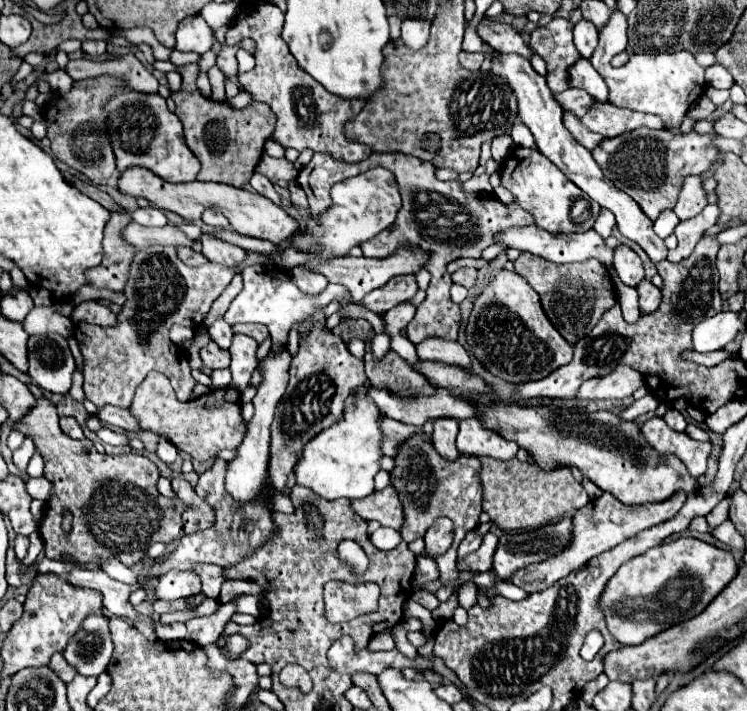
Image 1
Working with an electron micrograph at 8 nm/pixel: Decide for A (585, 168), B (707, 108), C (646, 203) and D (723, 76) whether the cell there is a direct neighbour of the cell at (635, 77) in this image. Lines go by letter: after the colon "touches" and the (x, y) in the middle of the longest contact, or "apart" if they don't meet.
A: apart
B: touches (693, 105)
C: touches (672, 132)
D: touches (704, 77)

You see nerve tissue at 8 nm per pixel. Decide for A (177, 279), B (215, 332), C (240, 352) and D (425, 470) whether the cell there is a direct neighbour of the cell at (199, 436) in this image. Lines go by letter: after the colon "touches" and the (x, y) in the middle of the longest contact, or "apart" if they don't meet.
A: touches (166, 378)
B: apart
C: touches (234, 388)
D: apart

